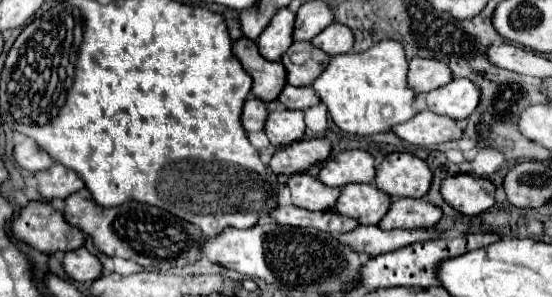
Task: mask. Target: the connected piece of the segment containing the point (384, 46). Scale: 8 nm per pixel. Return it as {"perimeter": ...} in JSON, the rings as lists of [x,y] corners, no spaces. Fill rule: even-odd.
{"perimeter":[[[382,41],[374,45],[372,49],[364,53],[344,53],[330,59],[328,67],[322,71],[322,75],[314,81],[314,91],[318,93],[320,101],[328,107],[328,113],[332,115],[332,121],[344,131],[352,135],[374,135],[382,131],[390,131],[392,125],[398,125],[414,115],[412,101],[414,93],[406,87],[406,73],[408,73],[408,61],[404,47],[398,41]]]}

